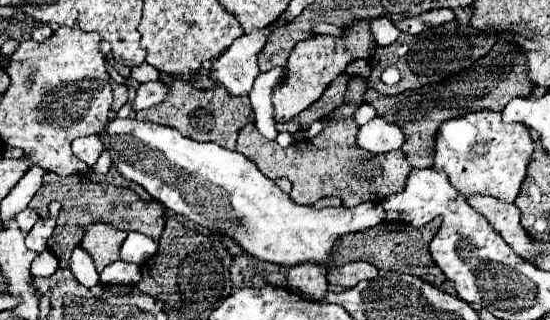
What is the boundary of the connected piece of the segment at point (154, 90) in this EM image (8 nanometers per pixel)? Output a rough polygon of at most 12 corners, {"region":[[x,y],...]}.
{"region":[[145,82],[137,88],[133,110],[145,110],[165,98],[165,84]]}

